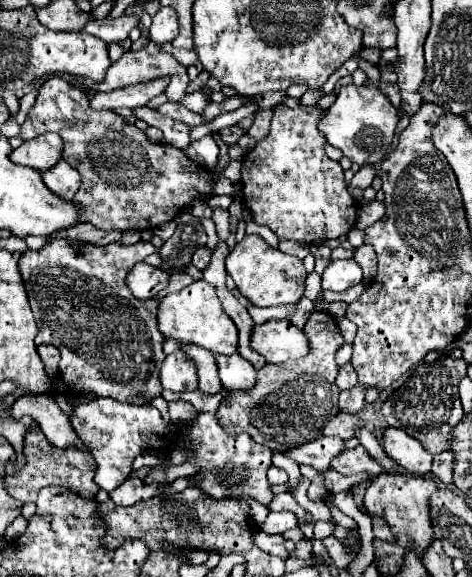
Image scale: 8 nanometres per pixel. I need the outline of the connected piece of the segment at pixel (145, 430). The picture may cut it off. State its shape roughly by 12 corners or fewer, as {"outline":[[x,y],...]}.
{"outline":[[83,401],[71,427],[95,459],[95,485],[119,487],[133,459],[169,453],[153,405]]}

